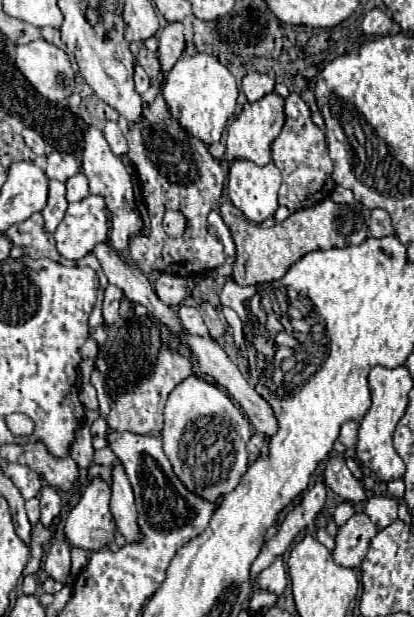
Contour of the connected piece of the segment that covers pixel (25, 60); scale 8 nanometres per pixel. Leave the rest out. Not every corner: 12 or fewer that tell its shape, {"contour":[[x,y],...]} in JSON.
{"contour":[[45,39],[17,47],[17,69],[49,101],[75,91],[63,49]]}

